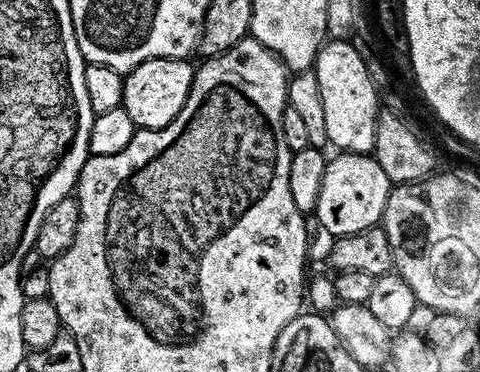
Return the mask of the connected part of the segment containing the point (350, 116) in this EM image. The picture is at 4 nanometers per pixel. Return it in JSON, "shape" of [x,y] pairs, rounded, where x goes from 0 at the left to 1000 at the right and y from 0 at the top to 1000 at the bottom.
{"shape":[[[715,105],[679,113],[660,145],[656,188],[665,250],[673,250],[673,306],[681,323],[685,384],[702,392],[700,403],[710,411],[771,414],[781,390],[790,239],[773,218],[765,175],[756,175],[756,153],[748,153],[742,124]]]}

